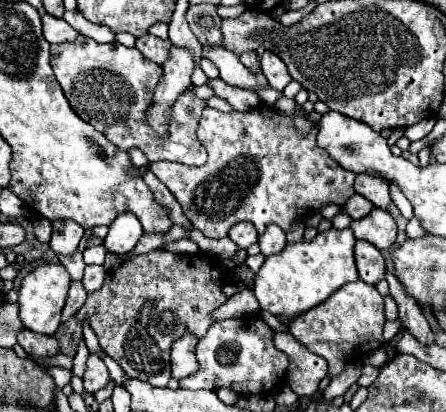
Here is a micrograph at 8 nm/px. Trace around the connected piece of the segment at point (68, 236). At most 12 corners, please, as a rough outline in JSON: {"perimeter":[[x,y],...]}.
{"perimeter":[[53,220],[51,250],[73,254],[83,238],[75,220]]}

